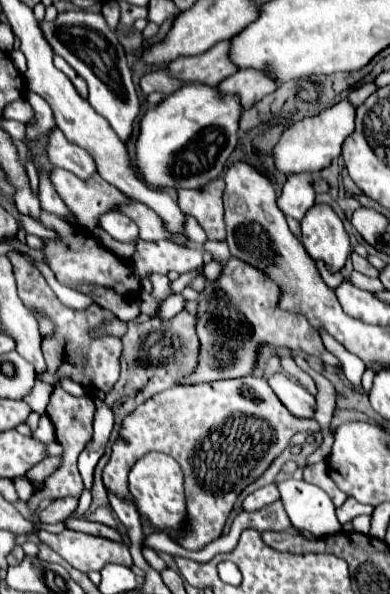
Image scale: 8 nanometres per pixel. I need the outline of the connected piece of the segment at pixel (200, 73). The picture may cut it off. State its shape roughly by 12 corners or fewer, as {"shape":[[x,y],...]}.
{"shape":[[227,41],[201,55],[171,61],[167,71],[183,83],[215,87],[233,75]]}

